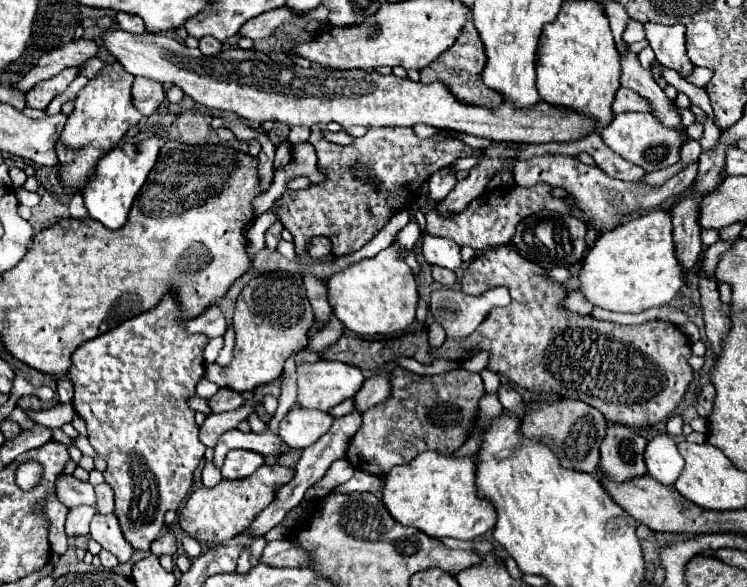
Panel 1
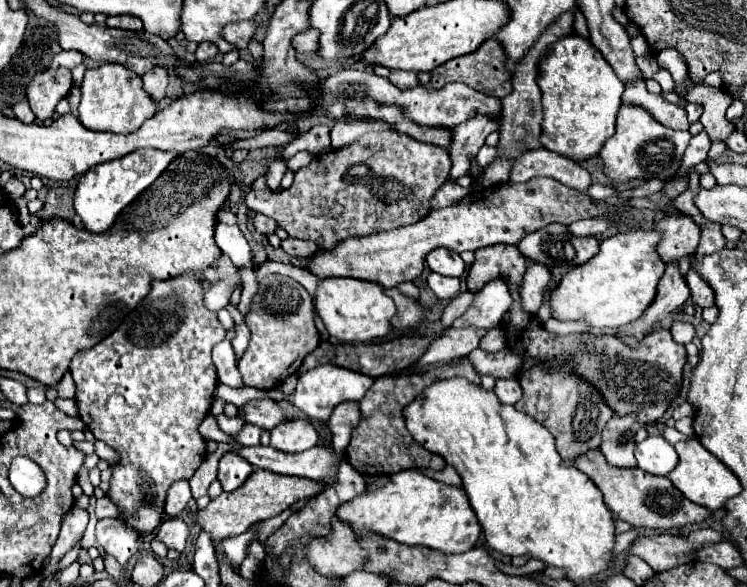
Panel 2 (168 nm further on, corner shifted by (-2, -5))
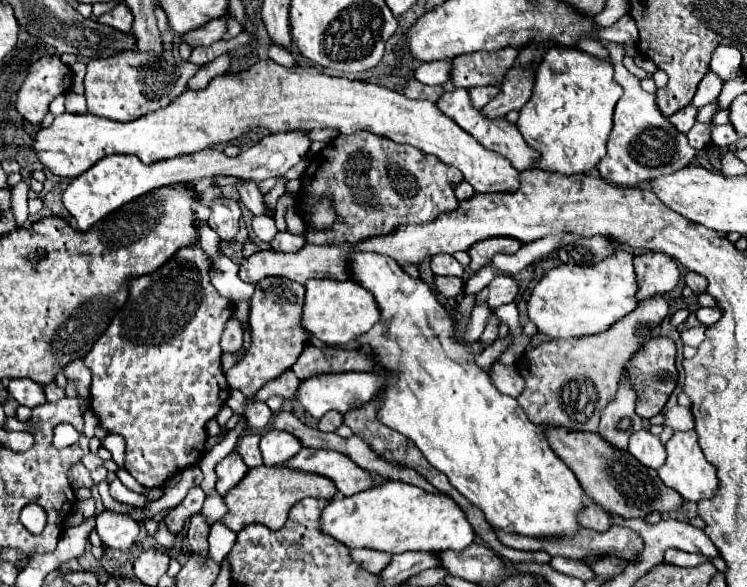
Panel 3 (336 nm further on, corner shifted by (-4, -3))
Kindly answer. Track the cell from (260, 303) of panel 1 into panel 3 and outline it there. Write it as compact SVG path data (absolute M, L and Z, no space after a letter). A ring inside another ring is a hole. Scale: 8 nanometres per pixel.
M278 276L264 278L260 284L256 284L250 308L252 344L248 354L226 372L230 388L240 390L242 394L246 394L246 398L252 398L264 384L292 368L308 340L308 334L302 330L302 326L298 326L304 292L306 290L302 284Z

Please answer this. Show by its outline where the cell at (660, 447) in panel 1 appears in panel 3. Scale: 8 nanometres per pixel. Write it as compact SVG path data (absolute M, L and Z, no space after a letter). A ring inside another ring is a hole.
M638 430L638 432L634 432L630 436L628 452L638 462L642 462L644 466L654 468L654 470L658 470L664 464L664 460L666 460L664 444L652 432L648 432L648 430Z

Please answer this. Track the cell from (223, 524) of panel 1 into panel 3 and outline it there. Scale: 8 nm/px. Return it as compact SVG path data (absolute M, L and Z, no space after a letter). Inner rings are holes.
M258 466L258 468L250 468L246 472L246 478L242 478L238 482L238 486L234 486L224 496L224 502L228 504L230 512L226 514L226 518L222 522L232 532L240 532L242 528L250 526L250 524L256 524L256 522L268 526L270 530L280 530L284 526L286 514L290 512L290 506L294 506L294 502L298 502L306 496L332 500L336 494L338 494L336 486L326 476L318 476L318 474L312 474L312 472L294 470L294 468L286 468L286 466L278 466L278 468Z

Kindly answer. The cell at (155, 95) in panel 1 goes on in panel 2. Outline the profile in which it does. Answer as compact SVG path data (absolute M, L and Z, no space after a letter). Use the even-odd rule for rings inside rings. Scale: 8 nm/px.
M156 68L148 72L148 76L142 76L144 90L154 102L162 102L166 98L166 86L168 86L168 72L164 68Z

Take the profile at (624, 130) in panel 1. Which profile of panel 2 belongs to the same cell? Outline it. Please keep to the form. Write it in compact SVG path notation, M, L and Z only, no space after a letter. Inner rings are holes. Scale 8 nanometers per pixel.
M622 104L616 120L616 134L602 146L600 158L604 160L604 172L616 182L626 182L632 178L666 180L680 168L680 160L688 142L688 132L660 126L660 122L652 120L652 116L648 116L648 112L642 108L628 108Z

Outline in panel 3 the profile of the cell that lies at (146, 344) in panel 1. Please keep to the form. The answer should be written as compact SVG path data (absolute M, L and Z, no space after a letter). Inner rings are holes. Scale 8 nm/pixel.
M194 244L180 248L156 272L134 278L126 304L116 312L106 332L84 356L86 366L92 370L92 410L100 426L126 440L124 468L144 488L158 488L172 474L200 460L208 438L204 424L220 412L230 396L230 386L220 368L220 336L224 324L234 316L234 304L212 286L210 268L212 260Z

